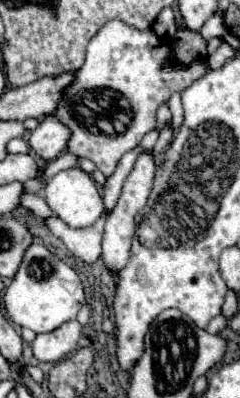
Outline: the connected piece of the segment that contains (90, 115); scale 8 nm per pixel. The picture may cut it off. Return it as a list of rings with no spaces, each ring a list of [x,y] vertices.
[[[121,19],[105,23],[91,37],[85,63],[75,71],[73,83],[65,87],[53,113],[71,129],[67,151],[91,159],[105,177],[113,175],[123,153],[137,147],[145,133],[155,129],[157,109],[165,105],[175,91],[187,89],[211,71],[205,59],[181,65],[173,63],[171,57],[173,45],[159,37],[153,27],[137,31],[137,27],[129,27]]]

